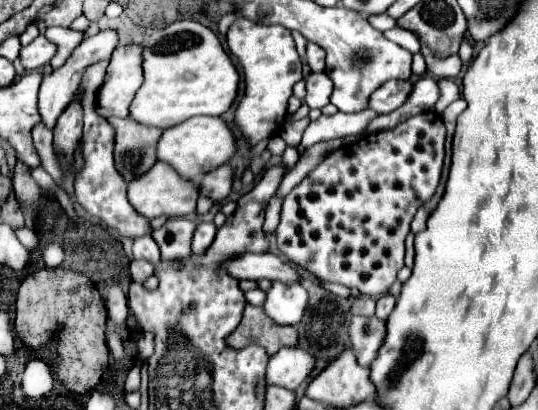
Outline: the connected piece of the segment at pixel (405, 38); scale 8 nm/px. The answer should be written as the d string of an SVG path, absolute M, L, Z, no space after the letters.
M394 26L392 30L386 30L386 32L384 32L384 36L386 36L388 40L396 42L398 46L402 46L402 48L410 50L412 54L420 52L420 44L418 44L418 38L416 38L412 32L408 32L408 30L400 28L400 26Z

